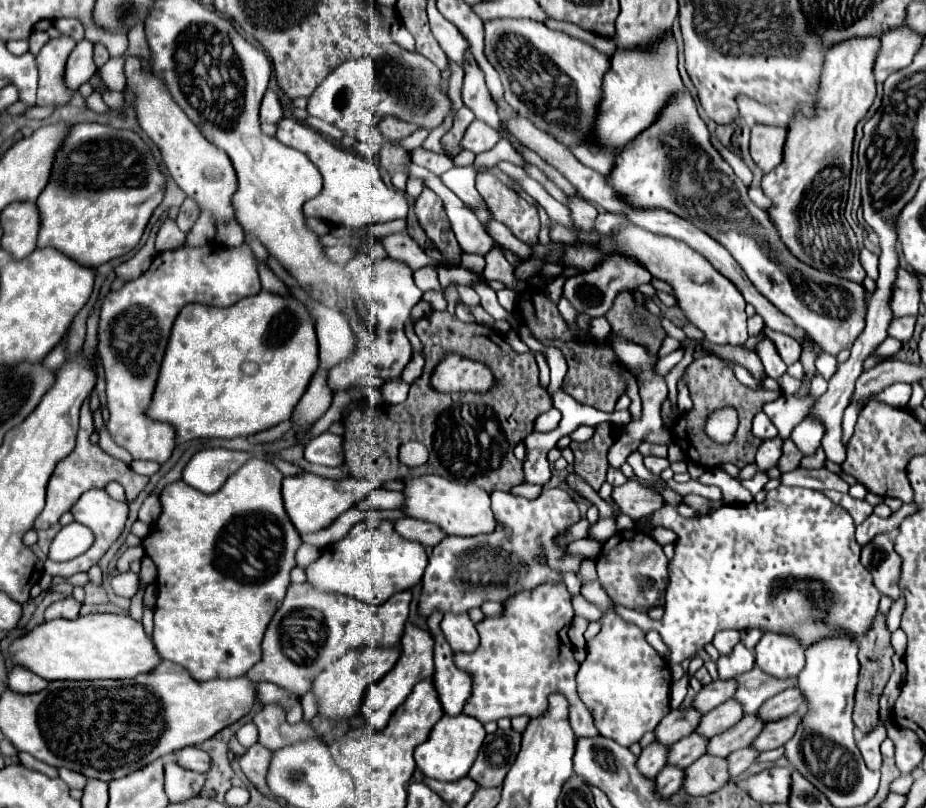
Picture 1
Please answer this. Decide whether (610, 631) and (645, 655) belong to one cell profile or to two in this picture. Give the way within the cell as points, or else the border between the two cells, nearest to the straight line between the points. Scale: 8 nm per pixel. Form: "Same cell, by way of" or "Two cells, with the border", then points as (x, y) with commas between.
Same cell, by way of (627, 648), (645, 647)

